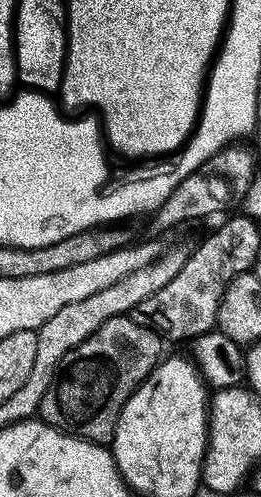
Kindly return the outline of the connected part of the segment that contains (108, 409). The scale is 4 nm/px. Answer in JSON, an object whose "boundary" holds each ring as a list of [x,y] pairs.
{"boundary":[[[129,316],[107,322],[83,346],[75,346],[63,358],[51,390],[43,398],[40,419],[68,436],[108,445],[117,433],[117,423],[127,402],[161,363],[165,348],[166,341],[151,330],[143,330]]]}

